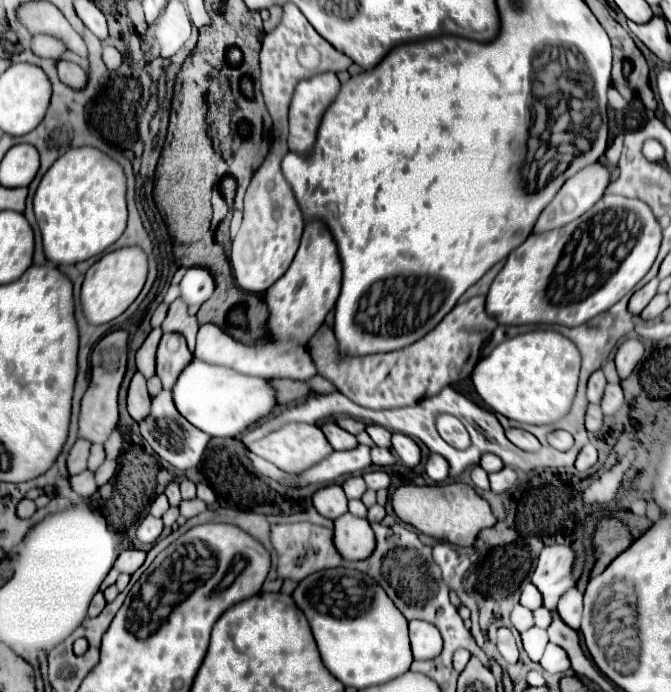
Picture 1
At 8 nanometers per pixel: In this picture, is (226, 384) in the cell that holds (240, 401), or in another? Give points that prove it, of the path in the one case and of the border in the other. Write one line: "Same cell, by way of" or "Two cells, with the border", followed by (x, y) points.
Same cell, by way of (235, 393)

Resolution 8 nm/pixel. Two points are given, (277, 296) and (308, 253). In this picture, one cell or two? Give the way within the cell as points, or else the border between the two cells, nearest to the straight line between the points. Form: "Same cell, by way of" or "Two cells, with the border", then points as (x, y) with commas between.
Same cell, by way of (295, 274)

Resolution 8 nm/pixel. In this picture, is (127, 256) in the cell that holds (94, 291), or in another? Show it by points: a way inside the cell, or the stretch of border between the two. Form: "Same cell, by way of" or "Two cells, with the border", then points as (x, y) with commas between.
Same cell, by way of (115, 277)

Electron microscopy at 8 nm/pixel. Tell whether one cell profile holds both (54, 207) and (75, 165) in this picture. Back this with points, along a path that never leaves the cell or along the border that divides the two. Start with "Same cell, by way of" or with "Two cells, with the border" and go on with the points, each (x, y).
Same cell, by way of (64, 187)

